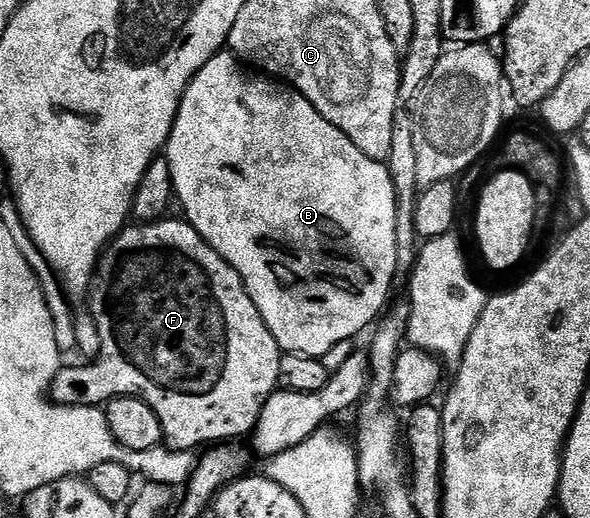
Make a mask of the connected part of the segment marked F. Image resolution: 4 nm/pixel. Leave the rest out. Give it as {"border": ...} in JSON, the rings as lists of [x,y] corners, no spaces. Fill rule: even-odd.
{"border":[[[169,219],[132,223],[124,227],[123,231],[107,245],[97,269],[98,275],[94,277],[93,287],[89,292],[89,301],[91,300],[89,310],[99,328],[101,350],[93,362],[83,362],[87,364],[81,366],[60,367],[51,383],[49,396],[56,404],[66,404],[68,408],[93,408],[106,405],[108,400],[113,400],[116,396],[135,396],[138,400],[144,400],[157,414],[163,431],[163,444],[177,452],[190,452],[202,449],[204,446],[215,446],[220,442],[238,441],[235,439],[245,435],[246,432],[247,435],[254,433],[255,423],[259,420],[265,402],[271,397],[271,393],[279,388],[281,349],[273,338],[269,326],[265,326],[265,318],[261,318],[253,298],[249,298],[243,279],[239,277],[237,270],[233,270],[233,266],[229,266],[229,262],[225,262],[225,258],[221,258],[221,254],[217,254],[217,250],[213,250],[213,246],[209,246],[209,242],[205,242],[205,238],[201,238],[201,234],[197,234],[197,230],[192,224],[187,223],[186,219]]]}

